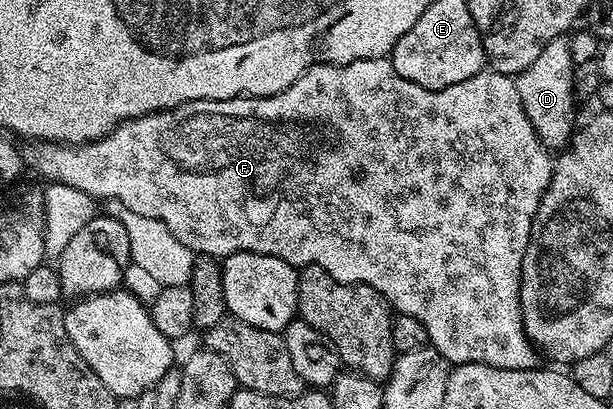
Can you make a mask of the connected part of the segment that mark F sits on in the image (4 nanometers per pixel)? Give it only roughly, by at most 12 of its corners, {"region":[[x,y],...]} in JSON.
{"region":[[385,56],[192,100],[47,181],[318,264],[535,367],[555,161],[515,77]]}

